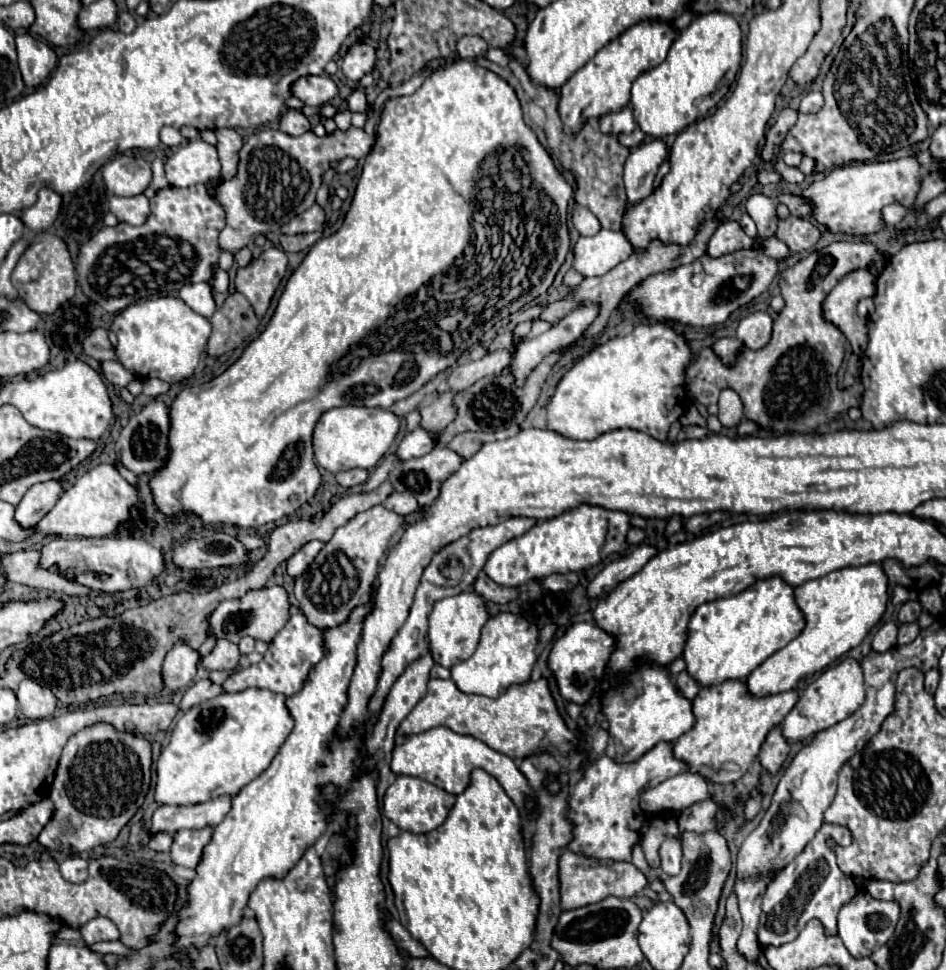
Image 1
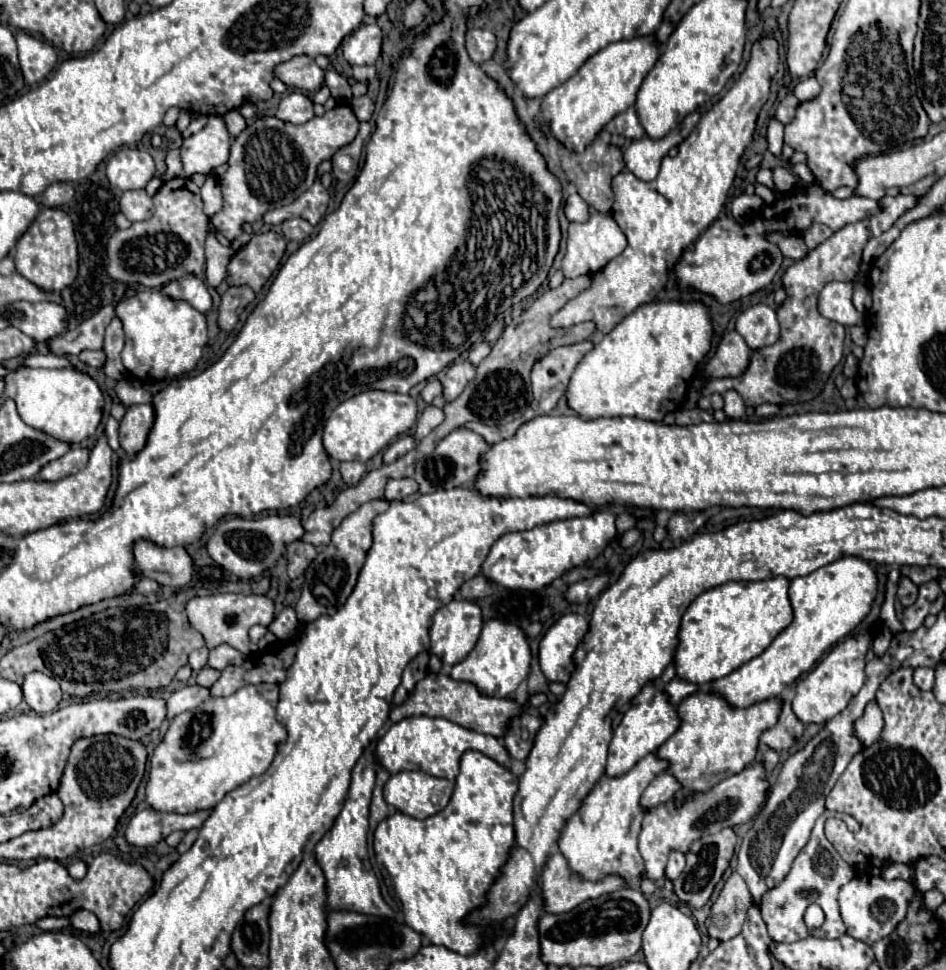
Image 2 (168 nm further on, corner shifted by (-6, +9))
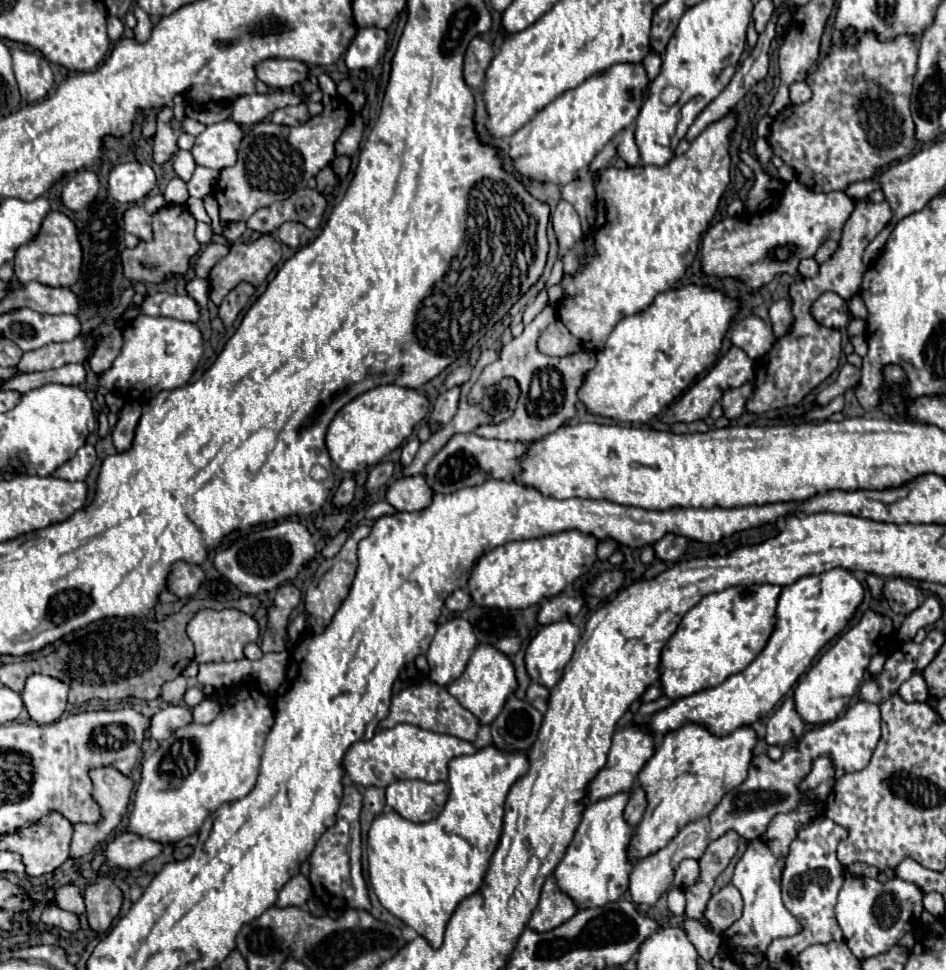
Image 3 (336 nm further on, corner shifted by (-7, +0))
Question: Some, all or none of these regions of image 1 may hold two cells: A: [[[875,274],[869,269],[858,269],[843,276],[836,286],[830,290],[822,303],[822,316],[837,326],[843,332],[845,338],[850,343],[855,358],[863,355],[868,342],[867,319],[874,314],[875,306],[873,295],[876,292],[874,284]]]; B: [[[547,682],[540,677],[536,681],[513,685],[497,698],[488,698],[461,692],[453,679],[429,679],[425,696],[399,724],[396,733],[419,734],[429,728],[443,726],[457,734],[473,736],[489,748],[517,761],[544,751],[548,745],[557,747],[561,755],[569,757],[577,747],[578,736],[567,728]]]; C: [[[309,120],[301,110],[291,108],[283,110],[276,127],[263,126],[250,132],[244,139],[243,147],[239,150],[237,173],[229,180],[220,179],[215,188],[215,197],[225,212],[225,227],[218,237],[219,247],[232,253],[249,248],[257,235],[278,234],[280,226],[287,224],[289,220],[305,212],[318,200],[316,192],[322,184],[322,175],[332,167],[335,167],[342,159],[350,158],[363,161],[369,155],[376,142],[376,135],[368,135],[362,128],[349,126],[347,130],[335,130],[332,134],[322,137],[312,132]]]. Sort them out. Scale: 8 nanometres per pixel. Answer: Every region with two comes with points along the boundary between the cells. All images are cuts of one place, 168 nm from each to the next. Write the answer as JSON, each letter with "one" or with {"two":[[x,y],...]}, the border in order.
{"A":{"two":[[872,297],[863,297],[856,305],[855,311],[866,320]]},"B":"one","C":{"two":[[275,127],[291,135],[299,135],[305,131],[311,131]]}}

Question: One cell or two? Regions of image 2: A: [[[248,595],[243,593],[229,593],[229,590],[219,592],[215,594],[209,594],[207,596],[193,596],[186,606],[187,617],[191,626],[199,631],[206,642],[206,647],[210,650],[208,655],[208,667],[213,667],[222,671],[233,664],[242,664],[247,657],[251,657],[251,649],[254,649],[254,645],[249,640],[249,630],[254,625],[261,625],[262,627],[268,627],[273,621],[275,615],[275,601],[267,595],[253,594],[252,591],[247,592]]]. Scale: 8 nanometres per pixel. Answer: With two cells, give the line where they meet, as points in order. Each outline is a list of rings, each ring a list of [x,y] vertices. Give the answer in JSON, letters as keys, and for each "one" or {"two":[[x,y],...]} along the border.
{"A":{"two":[[209,649],[222,642],[227,642],[240,650],[246,657]]}}

